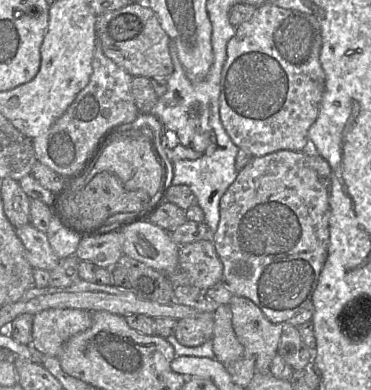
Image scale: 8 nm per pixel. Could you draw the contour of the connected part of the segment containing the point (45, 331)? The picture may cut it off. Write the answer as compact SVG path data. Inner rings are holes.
M51 308L33 315L31 345L44 356L58 357L64 343L92 324L92 312L77 308Z

